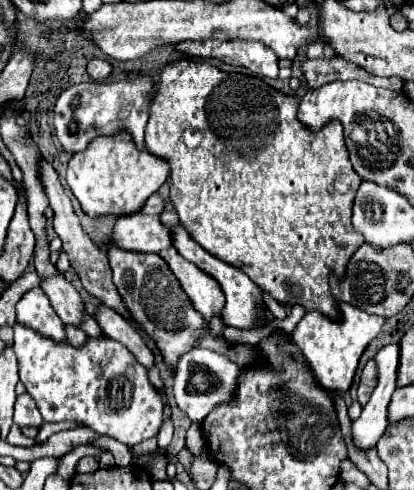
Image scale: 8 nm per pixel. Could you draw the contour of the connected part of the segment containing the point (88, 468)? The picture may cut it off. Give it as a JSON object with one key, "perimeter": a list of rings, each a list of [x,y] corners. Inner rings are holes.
{"perimeter":[[[85,456],[79,460],[76,466],[77,473],[92,473],[99,468],[99,461],[95,457]]]}

